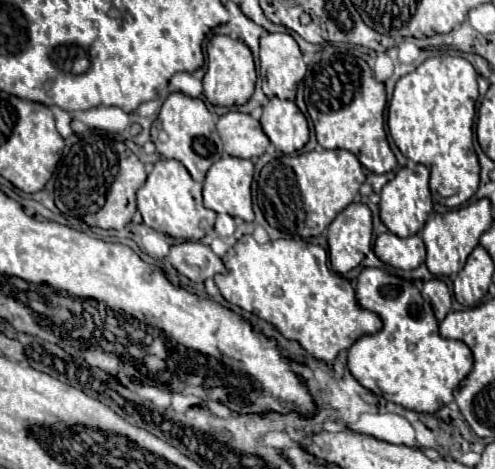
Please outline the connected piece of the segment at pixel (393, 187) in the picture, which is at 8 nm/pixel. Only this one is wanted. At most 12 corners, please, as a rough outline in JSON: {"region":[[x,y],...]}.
{"region":[[408,164],[382,188],[380,218],[406,238],[430,210],[430,170]]}

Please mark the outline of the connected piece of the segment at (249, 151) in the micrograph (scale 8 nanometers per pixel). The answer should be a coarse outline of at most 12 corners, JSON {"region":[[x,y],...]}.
{"region":[[230,110],[220,116],[224,150],[262,156],[270,144],[260,122]]}

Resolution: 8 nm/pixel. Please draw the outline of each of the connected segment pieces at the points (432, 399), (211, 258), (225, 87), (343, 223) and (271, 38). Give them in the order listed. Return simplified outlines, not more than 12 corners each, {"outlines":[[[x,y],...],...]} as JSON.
{"outlines":[[[364,268],[384,328],[348,350],[376,396],[420,414],[454,400],[474,356],[420,290]],[[180,242],[168,262],[192,282],[228,272],[202,242]],[[242,40],[206,46],[208,102],[228,108],[254,94],[256,70]],[[362,202],[328,226],[332,270],[356,268],[372,246],[372,216]],[[290,34],[260,38],[262,90],[294,100],[306,64]]]}

